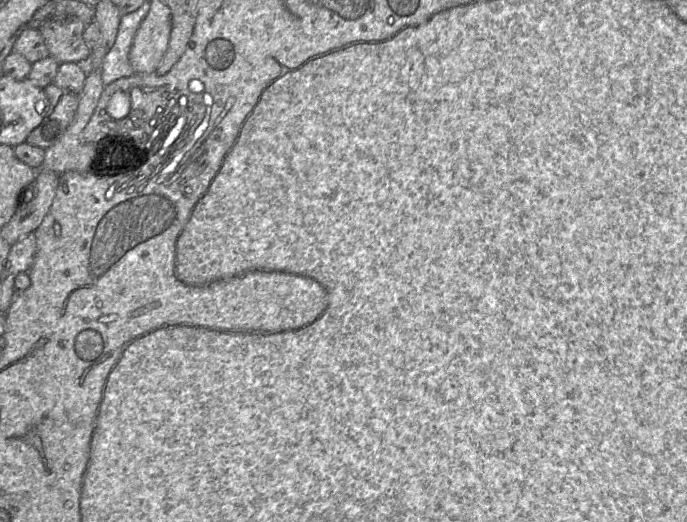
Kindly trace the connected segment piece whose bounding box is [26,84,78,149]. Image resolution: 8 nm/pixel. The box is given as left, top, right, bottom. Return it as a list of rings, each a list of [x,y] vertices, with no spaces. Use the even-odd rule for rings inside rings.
[[[49,84],[44,88],[47,96],[47,112],[42,122],[28,135],[30,145],[47,149],[65,133],[78,107],[78,95]]]

